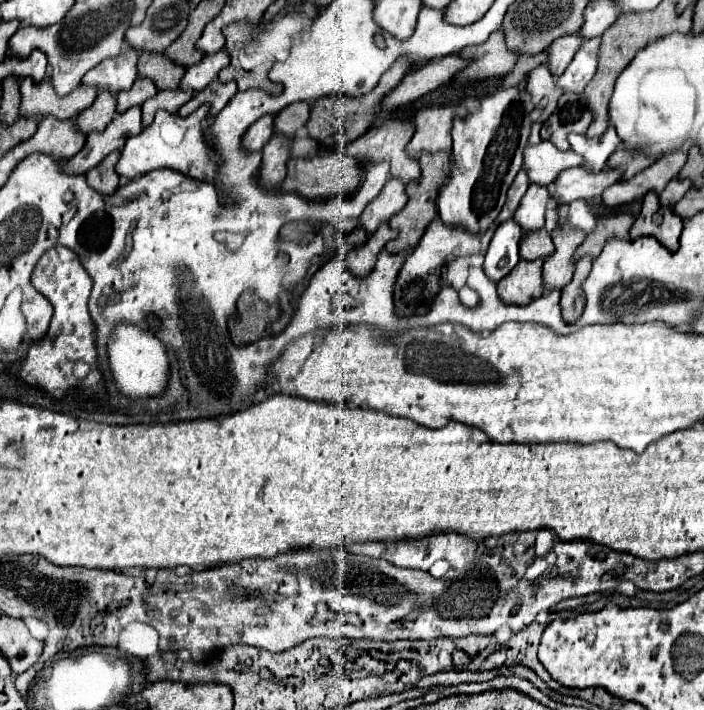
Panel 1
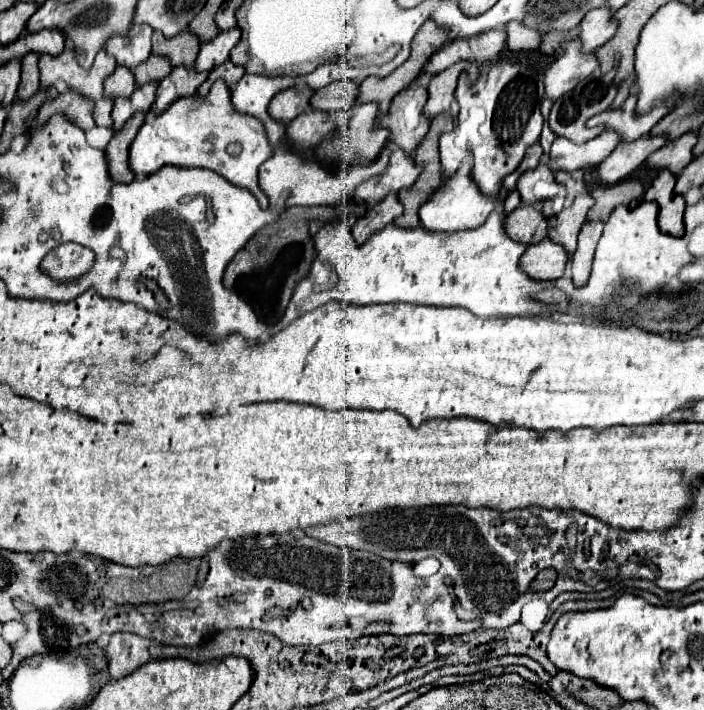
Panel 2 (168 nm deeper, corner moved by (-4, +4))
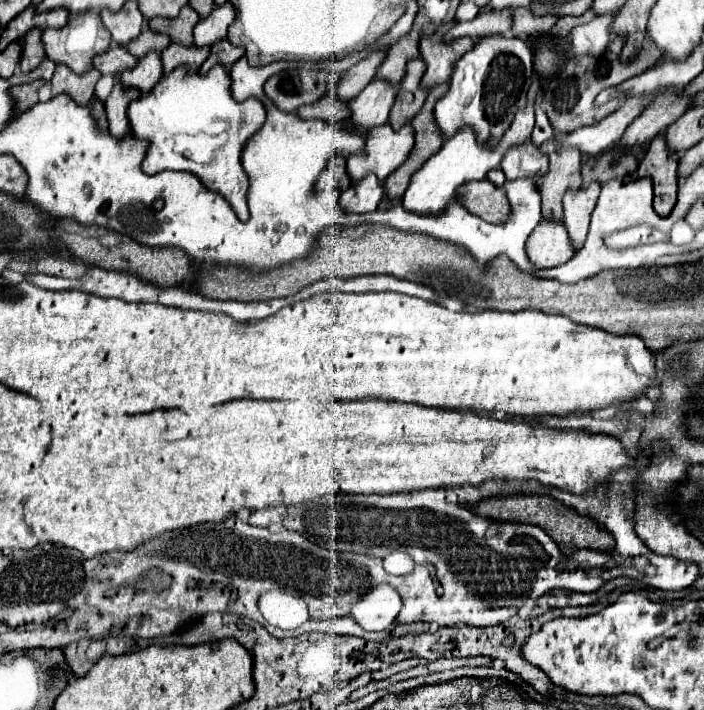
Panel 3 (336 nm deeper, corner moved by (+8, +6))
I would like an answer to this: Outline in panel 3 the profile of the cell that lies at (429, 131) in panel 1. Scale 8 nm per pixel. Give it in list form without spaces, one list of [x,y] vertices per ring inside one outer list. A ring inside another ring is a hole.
[[[426,35],[420,39],[420,57],[426,63],[424,77],[420,81],[422,89],[432,89],[436,85],[448,83],[452,75],[452,65],[474,47],[472,39],[456,39],[444,43],[440,35]]]

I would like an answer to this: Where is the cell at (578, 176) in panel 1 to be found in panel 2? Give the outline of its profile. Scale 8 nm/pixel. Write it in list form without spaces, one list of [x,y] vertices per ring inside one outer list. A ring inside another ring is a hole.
[[[664,135],[640,137],[636,141],[622,141],[612,151],[612,155],[598,165],[598,169],[596,169],[598,179],[602,183],[610,183],[610,185],[614,185],[616,181],[624,181],[648,159],[650,153],[664,147],[666,141],[668,139]]]

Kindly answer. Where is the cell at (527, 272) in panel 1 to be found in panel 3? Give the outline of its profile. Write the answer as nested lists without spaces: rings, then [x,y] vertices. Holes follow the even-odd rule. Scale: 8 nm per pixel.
[[[542,219],[526,241],[526,253],[532,265],[538,269],[550,269],[572,259],[574,249],[562,223]]]

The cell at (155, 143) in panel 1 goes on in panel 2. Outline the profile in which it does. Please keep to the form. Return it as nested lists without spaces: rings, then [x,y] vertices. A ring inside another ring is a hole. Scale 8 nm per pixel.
[[[220,79],[206,97],[194,93],[174,101],[164,113],[146,119],[130,149],[134,173],[156,173],[166,165],[204,167],[230,183],[252,191],[262,209],[268,209],[268,197],[258,185],[258,167],[272,155],[268,133],[260,119],[238,113],[230,101],[230,89]]]

